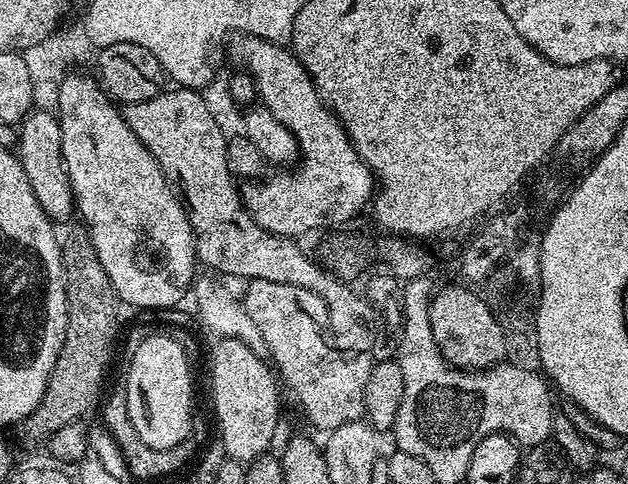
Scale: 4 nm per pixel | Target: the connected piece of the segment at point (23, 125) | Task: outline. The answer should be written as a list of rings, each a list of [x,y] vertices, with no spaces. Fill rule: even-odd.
[[[33,109],[32,113],[19,123],[18,157],[22,164],[22,172],[26,172],[26,180],[30,180],[30,188],[34,191],[38,204],[42,204],[42,212],[46,212],[46,216],[54,224],[66,221],[74,214],[76,201],[62,156],[60,119],[55,113]]]

